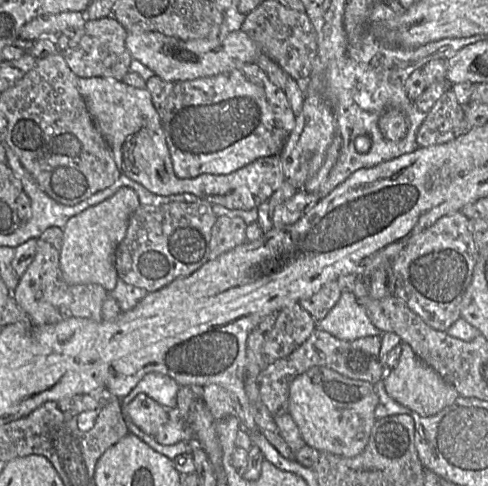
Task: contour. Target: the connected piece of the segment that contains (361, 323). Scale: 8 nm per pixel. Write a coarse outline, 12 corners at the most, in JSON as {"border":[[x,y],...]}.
{"border":[[353,292],[317,329],[344,341],[383,334]]}

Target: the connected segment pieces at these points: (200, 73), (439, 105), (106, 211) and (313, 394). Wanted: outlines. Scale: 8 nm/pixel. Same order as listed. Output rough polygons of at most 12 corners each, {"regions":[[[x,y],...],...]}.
{"regions":[[[128,28],[132,59],[172,83],[254,63],[257,43],[240,29],[184,41]],[[447,89],[417,131],[419,147],[443,144],[467,129],[464,106]],[[137,193],[112,196],[63,227],[67,284],[119,277],[115,251],[139,208]],[[312,367],[290,386],[305,444],[344,458],[366,448],[375,384]]]}

